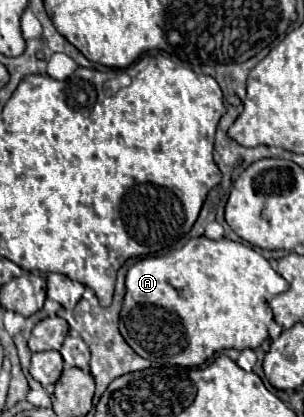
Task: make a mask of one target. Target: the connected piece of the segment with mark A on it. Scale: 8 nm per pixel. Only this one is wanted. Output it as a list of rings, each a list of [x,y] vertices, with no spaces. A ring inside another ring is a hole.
[[[205,236],[189,240],[183,248],[165,256],[147,256],[135,262],[127,272],[127,294],[121,310],[121,322],[127,328],[127,344],[153,362],[175,366],[201,366],[213,354],[235,348],[259,348],[267,340],[267,326],[273,322],[269,300],[287,290],[287,282],[271,264],[251,246],[227,238],[209,240]]]

